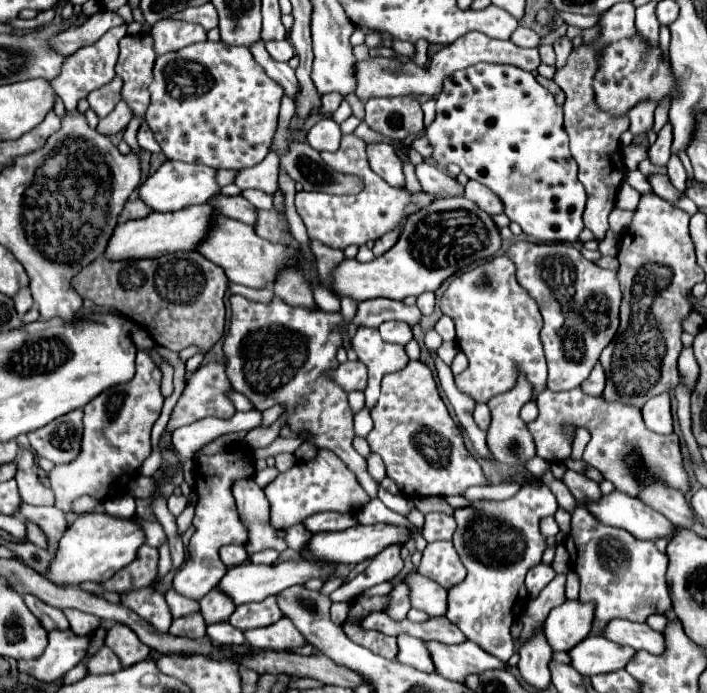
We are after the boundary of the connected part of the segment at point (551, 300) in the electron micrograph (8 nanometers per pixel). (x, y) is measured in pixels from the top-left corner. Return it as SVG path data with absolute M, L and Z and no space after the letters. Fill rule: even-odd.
M521 240L507 250L507 256L517 266L519 284L537 300L545 322L541 342L549 366L547 388L559 392L581 386L619 326L621 290L617 272L585 260L583 254L567 242L535 244ZM587 322L609 322L609 326L595 330Z

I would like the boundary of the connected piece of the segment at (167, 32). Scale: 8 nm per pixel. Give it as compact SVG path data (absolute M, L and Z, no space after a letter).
M177 20L157 22L151 28L151 34L153 34L153 40L155 40L155 52L159 56L167 54L167 52L181 50L189 44L207 40L207 32L201 30L201 26L189 24L189 22L177 22Z

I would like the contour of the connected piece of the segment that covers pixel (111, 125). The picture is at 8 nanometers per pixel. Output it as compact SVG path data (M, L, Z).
M119 100L117 102L117 106L111 110L111 114L109 116L105 116L101 122L99 122L99 126L97 126L97 130L101 130L103 134L117 134L117 132L121 132L129 122L131 122L131 118L133 118L133 110L123 102L123 100Z

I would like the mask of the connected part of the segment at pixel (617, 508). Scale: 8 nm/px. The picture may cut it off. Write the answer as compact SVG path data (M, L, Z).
M617 490L603 496L601 502L587 504L587 508L603 524L623 528L641 540L671 538L673 534L673 524L663 514L651 510L639 498L621 494Z

